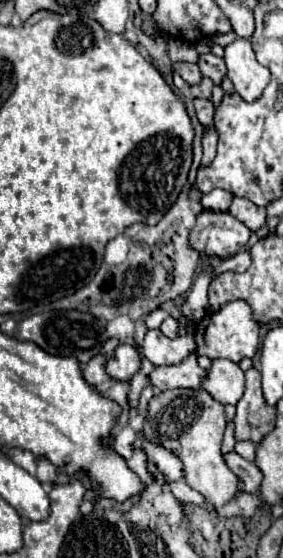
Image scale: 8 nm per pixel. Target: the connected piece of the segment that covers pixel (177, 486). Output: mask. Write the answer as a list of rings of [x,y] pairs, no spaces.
[[[166,479],[166,483],[162,486],[164,492],[173,493],[178,499],[184,501],[184,503],[192,503],[192,505],[198,505],[206,511],[212,511],[212,505],[202,497],[202,493],[194,491],[190,485],[182,481],[170,481]]]

